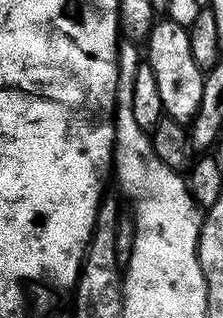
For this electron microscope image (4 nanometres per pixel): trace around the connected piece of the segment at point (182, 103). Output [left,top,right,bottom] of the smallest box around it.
[146,19,205,123]

